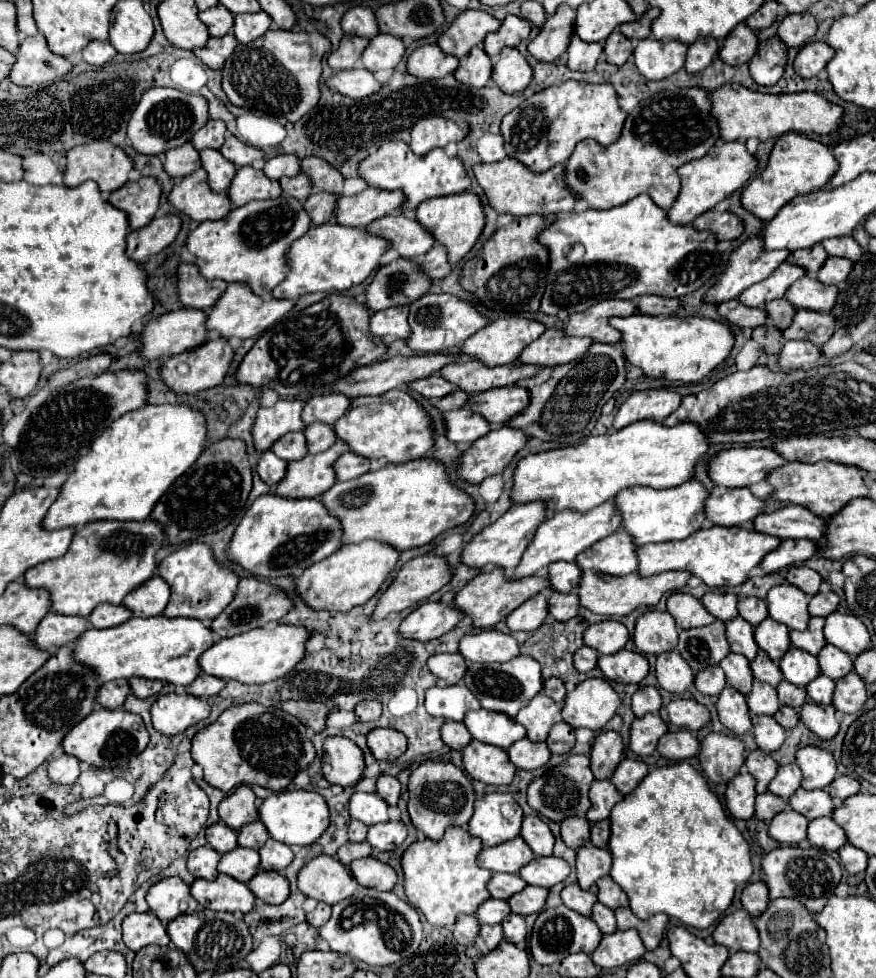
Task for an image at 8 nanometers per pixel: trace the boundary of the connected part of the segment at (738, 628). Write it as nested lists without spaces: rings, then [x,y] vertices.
[[[735,617],[733,621],[727,621],[727,637],[733,653],[745,655],[749,661],[755,659],[759,647],[755,639],[751,637],[751,623],[743,617]]]

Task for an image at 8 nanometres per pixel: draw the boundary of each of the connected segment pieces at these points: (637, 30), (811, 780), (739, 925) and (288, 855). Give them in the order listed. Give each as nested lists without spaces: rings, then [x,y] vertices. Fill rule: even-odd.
[[[651,7],[643,17],[639,17],[637,21],[629,23],[629,25],[621,25],[619,31],[629,37],[631,41],[639,41],[639,39],[647,39],[651,35],[651,23],[655,17],[659,17],[661,11],[657,7]]]
[[[805,747],[797,751],[797,765],[803,771],[803,789],[814,790],[827,787],[837,773],[835,759],[829,751],[819,747]]]
[[[745,909],[727,915],[713,931],[713,939],[715,943],[725,945],[727,949],[733,951],[755,953],[759,949],[757,927],[753,925],[753,917]]]
[[[269,839],[263,847],[261,847],[261,871],[277,871],[283,873],[285,867],[293,861],[293,851],[289,845]]]

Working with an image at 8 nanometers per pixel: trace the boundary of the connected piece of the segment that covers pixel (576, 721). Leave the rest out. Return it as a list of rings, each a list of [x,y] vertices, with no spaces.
[[[585,679],[575,691],[567,693],[563,705],[563,719],[579,729],[589,727],[599,731],[621,707],[621,697],[605,679]]]

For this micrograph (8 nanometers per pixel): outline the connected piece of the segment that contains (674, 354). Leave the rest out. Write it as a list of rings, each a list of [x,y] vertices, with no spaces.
[[[635,313],[629,317],[611,317],[609,323],[621,331],[625,361],[643,369],[647,377],[663,377],[667,381],[701,381],[727,359],[735,343],[725,323],[701,317],[649,317]]]

